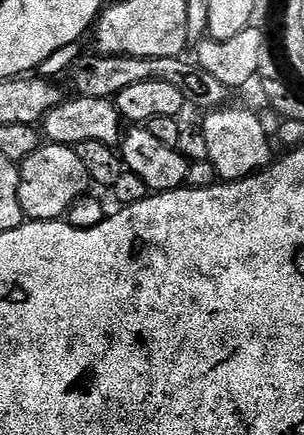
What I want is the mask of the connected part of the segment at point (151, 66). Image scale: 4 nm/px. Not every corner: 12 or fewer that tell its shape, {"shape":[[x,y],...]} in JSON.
{"shape":[[82,55],[67,72],[72,92],[114,98],[134,83],[179,88],[200,111],[231,91],[178,57]]}

